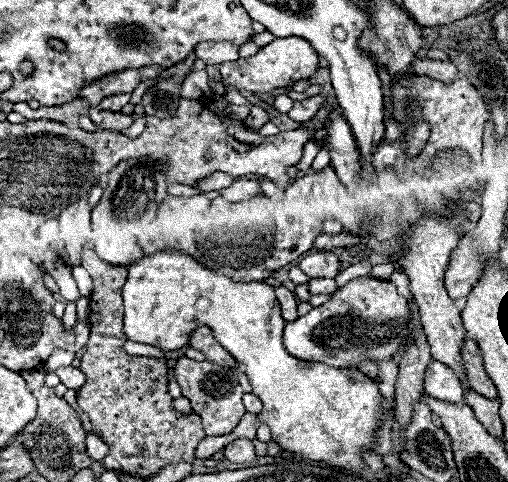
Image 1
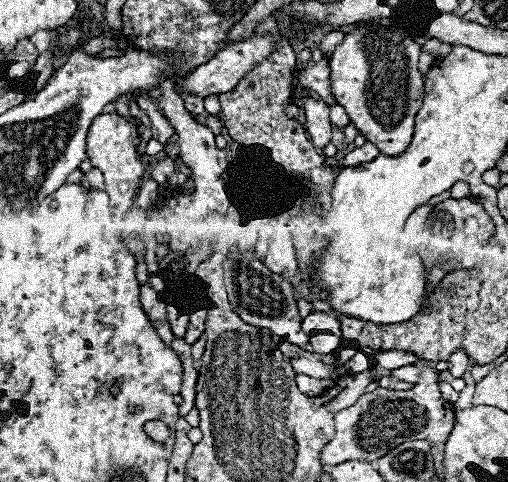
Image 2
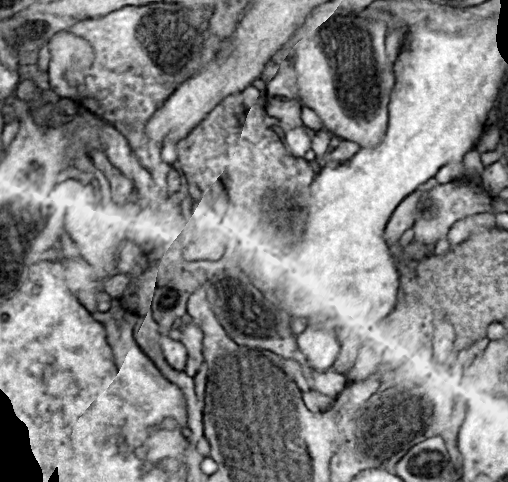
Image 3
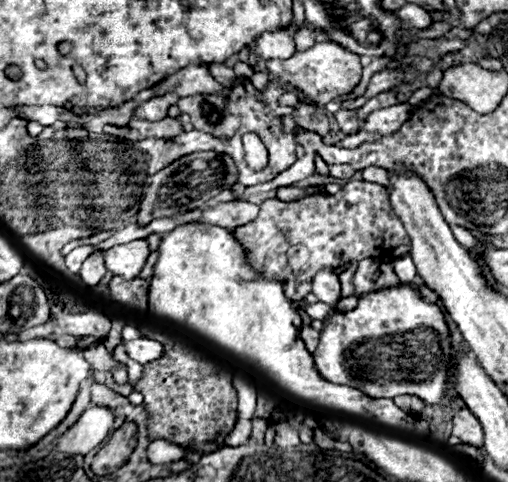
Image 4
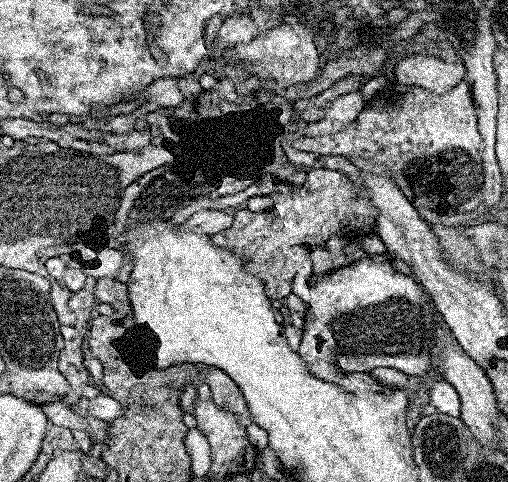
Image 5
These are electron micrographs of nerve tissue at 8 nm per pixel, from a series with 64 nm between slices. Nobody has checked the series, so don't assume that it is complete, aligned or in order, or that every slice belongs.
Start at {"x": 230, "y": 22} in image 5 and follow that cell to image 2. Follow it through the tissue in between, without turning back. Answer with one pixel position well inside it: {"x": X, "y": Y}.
{"x": 98, "y": 209}

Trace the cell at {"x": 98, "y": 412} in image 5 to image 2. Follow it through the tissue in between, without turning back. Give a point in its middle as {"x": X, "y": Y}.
{"x": 459, "y": 361}

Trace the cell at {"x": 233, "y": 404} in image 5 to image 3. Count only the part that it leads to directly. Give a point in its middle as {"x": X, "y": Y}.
{"x": 404, "y": 216}

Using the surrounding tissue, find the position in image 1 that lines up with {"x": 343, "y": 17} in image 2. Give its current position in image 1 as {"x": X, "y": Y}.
{"x": 426, "y": 291}

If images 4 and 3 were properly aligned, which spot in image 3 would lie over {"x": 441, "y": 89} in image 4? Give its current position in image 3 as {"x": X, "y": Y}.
{"x": 78, "y": 96}

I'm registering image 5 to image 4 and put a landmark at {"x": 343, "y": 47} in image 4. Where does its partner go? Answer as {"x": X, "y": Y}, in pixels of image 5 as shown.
{"x": 299, "y": 34}

